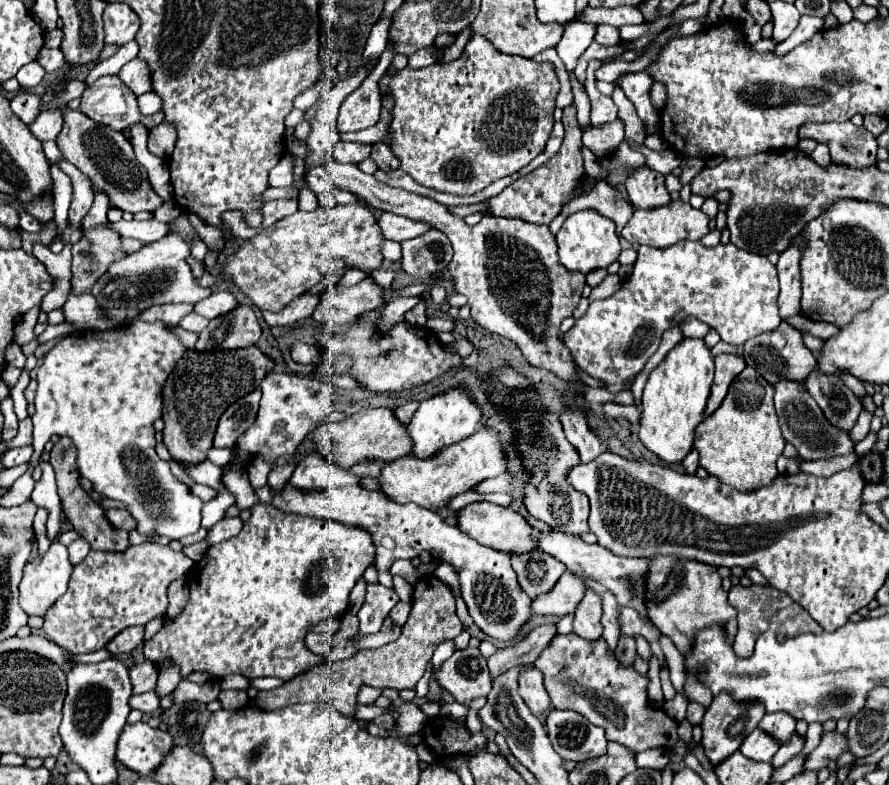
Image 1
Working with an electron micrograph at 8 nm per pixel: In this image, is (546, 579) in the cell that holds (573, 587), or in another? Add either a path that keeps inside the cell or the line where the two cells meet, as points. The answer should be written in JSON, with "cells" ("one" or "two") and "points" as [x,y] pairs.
{"cells":"two","points":[[532,600],[537,599],[539,596],[545,595],[546,593],[549,593],[556,586],[558,579],[560,579],[560,577],[567,570]]}

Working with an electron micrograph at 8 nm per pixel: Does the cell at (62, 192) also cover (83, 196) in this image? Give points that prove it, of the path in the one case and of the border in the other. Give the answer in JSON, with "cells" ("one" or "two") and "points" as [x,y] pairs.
{"cells":"two","points":[[58,164],[58,167],[70,177],[73,187],[73,197],[68,217],[69,225]]}

